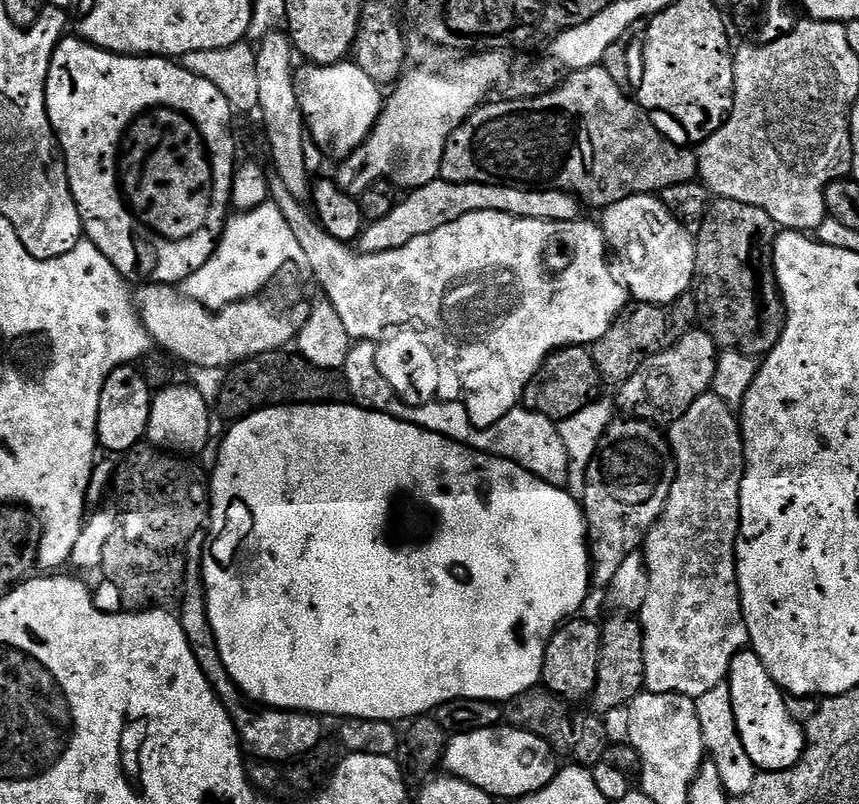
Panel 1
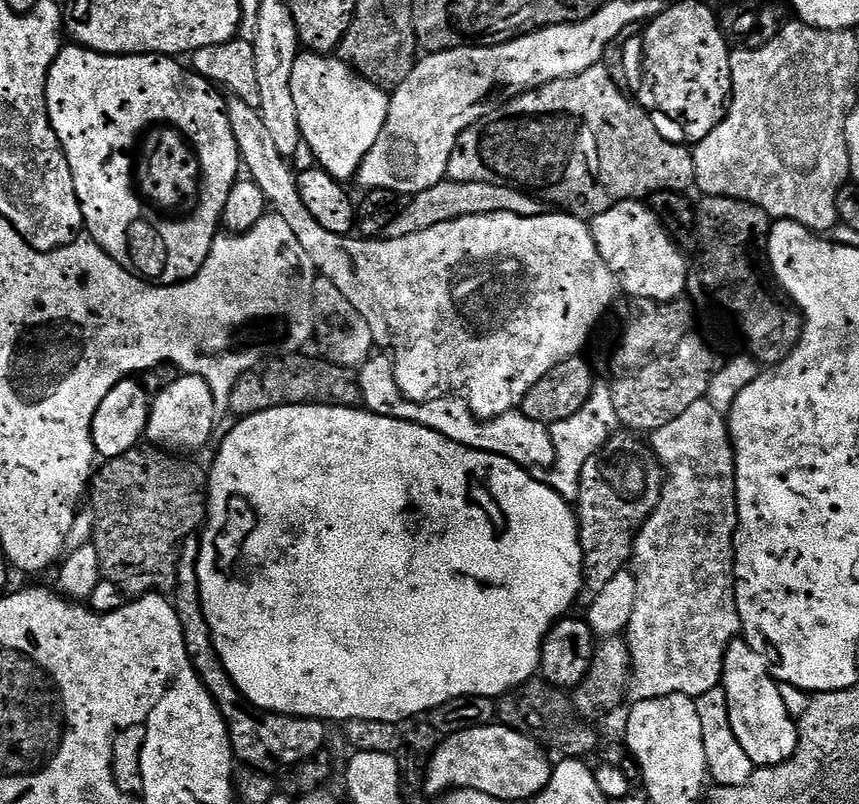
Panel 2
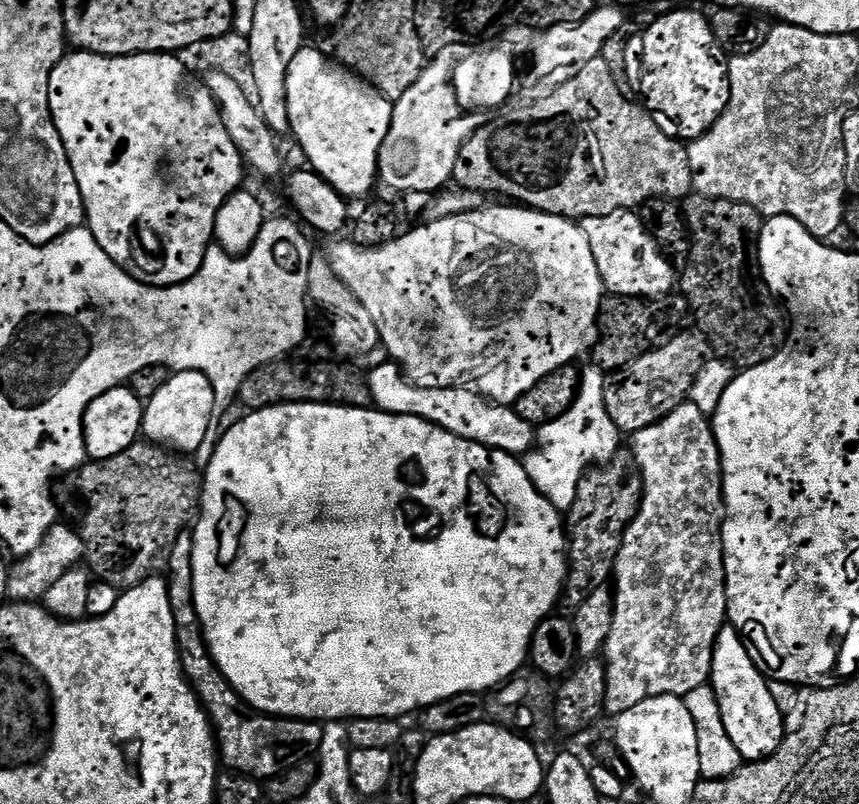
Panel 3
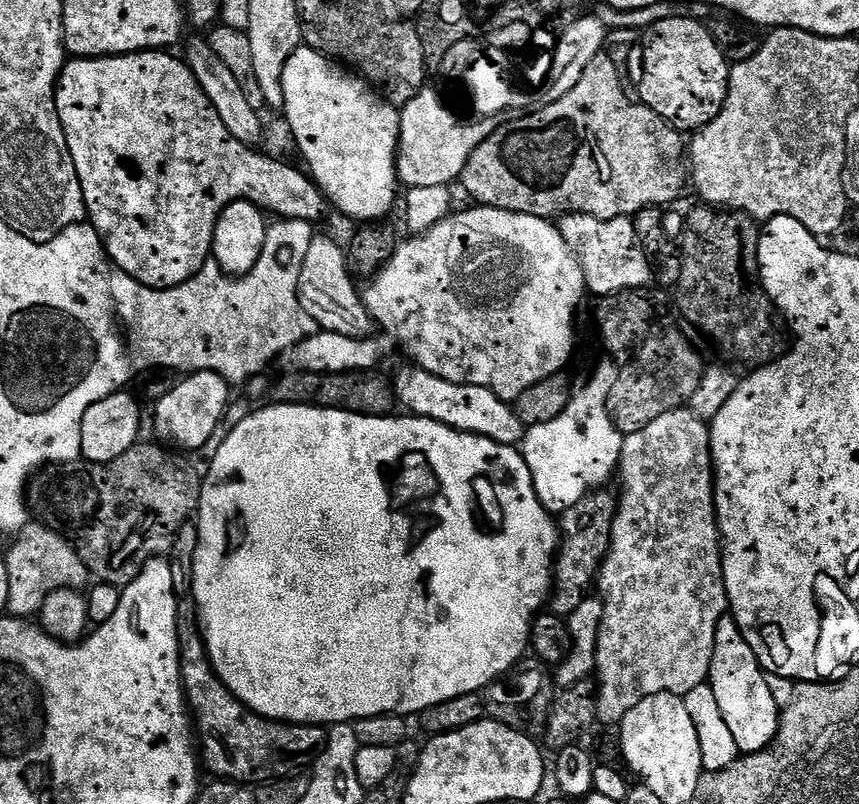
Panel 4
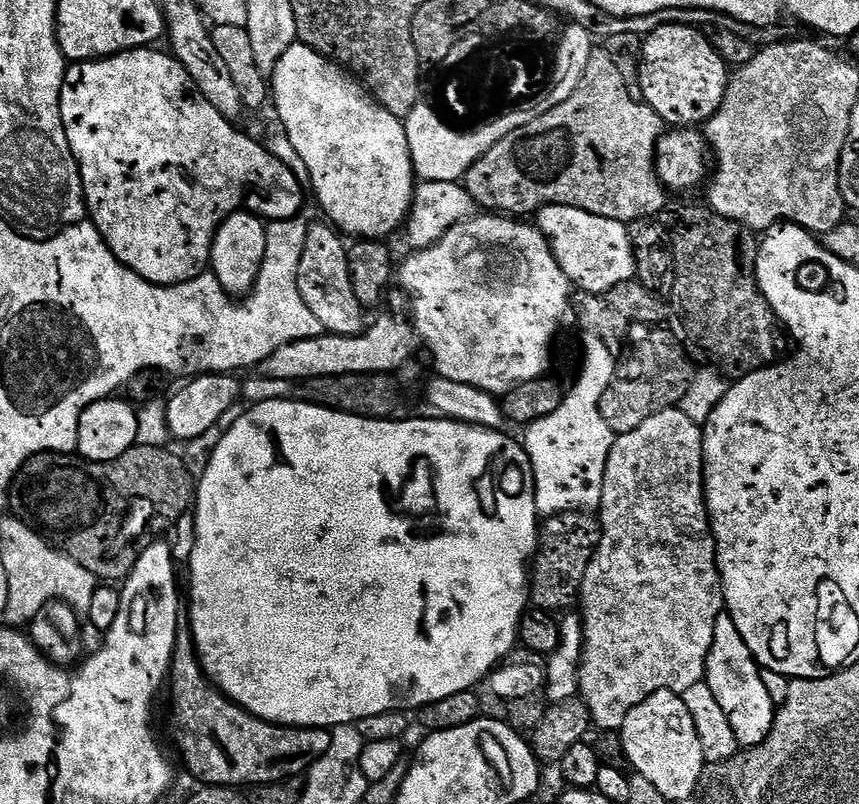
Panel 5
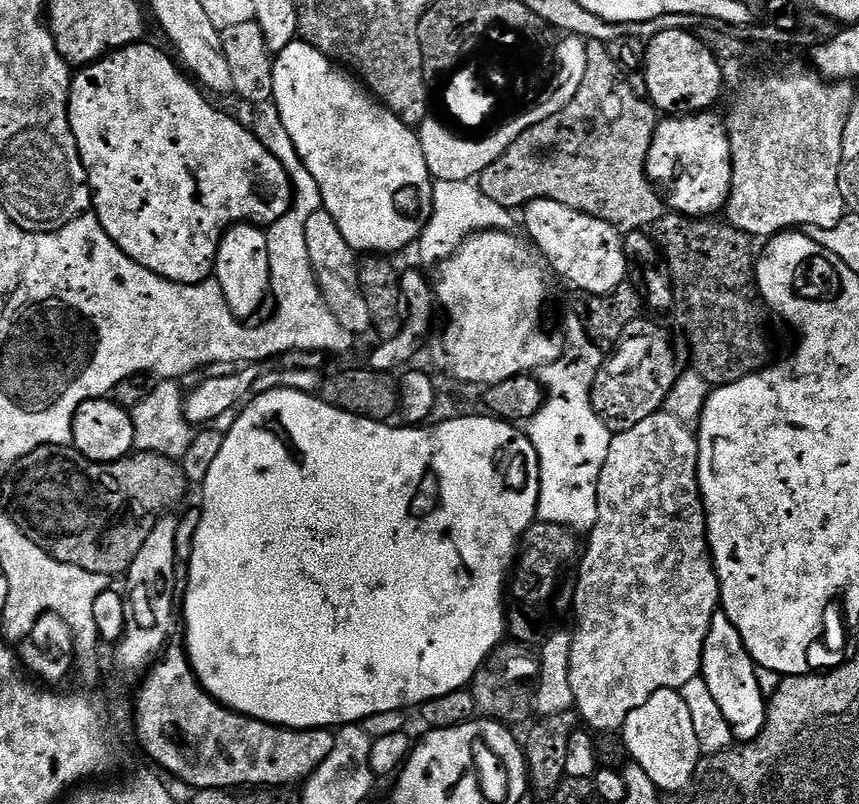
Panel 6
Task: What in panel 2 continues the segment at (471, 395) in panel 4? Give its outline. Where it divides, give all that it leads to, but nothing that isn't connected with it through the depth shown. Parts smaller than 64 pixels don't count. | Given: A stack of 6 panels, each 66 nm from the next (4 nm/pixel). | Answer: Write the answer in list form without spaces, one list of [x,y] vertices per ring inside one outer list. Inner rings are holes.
[[[373,355],[365,364],[360,365],[358,375],[363,407],[374,413],[375,416],[389,416],[395,420],[421,424],[462,446],[505,456],[520,465],[521,468],[529,470],[551,469],[552,463],[556,460],[556,451],[549,425],[534,422],[534,418],[526,418],[519,410],[507,412],[493,420],[478,420],[469,410],[467,399],[456,394],[440,394],[435,398],[424,400],[420,404],[408,400],[398,390],[398,382],[392,373],[392,361],[387,355]]]

